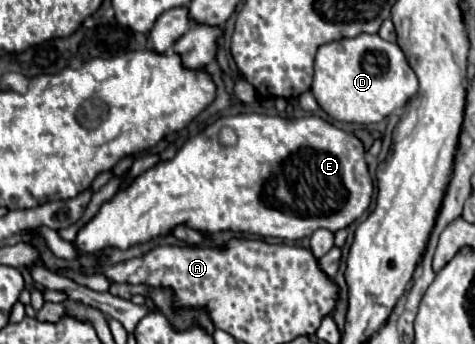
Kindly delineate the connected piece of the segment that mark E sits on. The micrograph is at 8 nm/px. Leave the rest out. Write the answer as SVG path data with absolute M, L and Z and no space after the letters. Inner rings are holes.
M243 113L217 119L197 137L191 137L171 161L157 163L137 177L129 189L103 203L99 215L77 233L75 245L83 253L101 251L105 247L127 249L135 243L155 239L157 235L167 235L179 223L199 231L241 231L283 241L299 241L321 227L329 231L345 229L369 209L371 195L373 181L365 161L365 147L353 133L345 133L315 115L289 119ZM221 129L233 132L235 144L225 146L221 143Z

